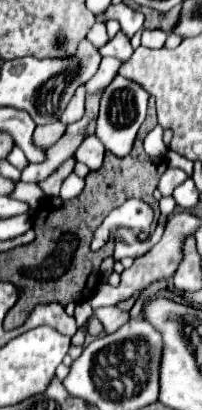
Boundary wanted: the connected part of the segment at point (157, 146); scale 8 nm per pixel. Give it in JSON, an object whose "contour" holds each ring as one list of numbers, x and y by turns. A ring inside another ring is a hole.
{"contour":[[156,125,144,139,144,149,148,151,150,157,164,157,166,155,166,145,162,143,162,127]]}

